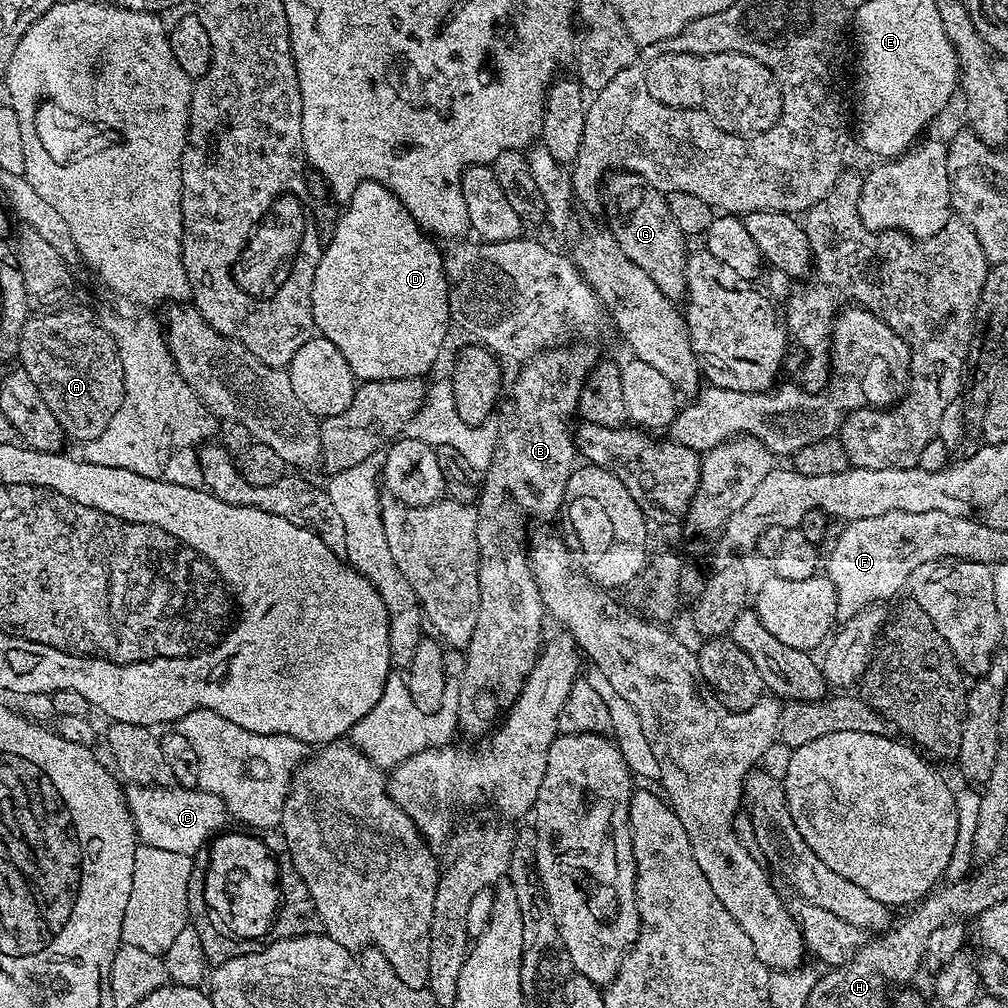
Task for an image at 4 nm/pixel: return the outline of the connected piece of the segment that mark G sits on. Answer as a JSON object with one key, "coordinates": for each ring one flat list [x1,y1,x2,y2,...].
{"coordinates":[[623,170,613,171,602,184,602,212,608,215,609,222,607,223,622,253,646,270,658,289,667,293,675,284,678,286,684,284,684,274,688,266,688,256,686,251,684,252,686,233,678,227,676,219,663,203,656,204,655,195,644,196,644,192,646,193,646,185,641,176]]}

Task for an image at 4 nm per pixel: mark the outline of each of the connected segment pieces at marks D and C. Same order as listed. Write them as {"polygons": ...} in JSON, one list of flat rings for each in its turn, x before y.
{"polygons":[[[373,180,362,182,354,190,354,194,348,203,343,205,339,213,334,234,327,237,320,253,318,270,314,274,314,286,312,287,312,313,316,323,316,332,326,337,338,350,342,350,342,358,350,366,350,370,356,375,357,381,366,380,393,380,394,378,421,378,427,377,432,363,441,359,443,342,450,329,450,313,448,311,448,280,444,276,444,256,436,249,437,241,429,233,417,224,413,216,402,206,399,198,386,186,382,186]],[[129,783,126,795,139,843,154,846,158,850,174,850,174,854,192,856,217,834,223,833,226,828,224,823,229,823,230,820,228,808,222,798,199,787,153,788,150,784]]]}

